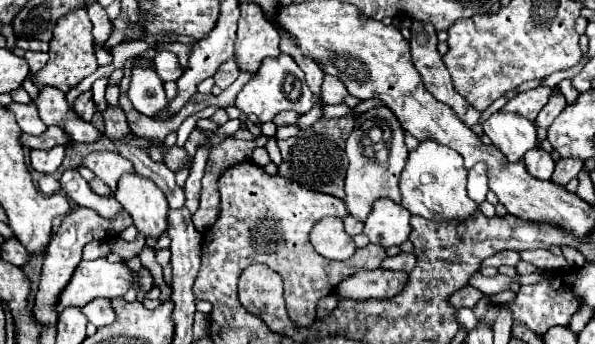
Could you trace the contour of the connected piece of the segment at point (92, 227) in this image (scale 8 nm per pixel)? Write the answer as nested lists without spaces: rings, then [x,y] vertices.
[[[77,207],[71,213],[67,213],[63,217],[63,223],[59,227],[59,231],[53,235],[51,243],[47,245],[47,255],[43,261],[43,269],[41,269],[41,283],[39,283],[39,291],[35,295],[35,307],[33,307],[33,315],[35,321],[39,325],[51,327],[57,323],[57,299],[63,291],[63,287],[67,287],[75,267],[81,261],[81,251],[89,241],[111,241],[115,237],[119,237],[119,233],[129,227],[133,221],[129,217],[127,211],[121,211],[115,219],[107,221],[103,217],[97,215],[97,211],[93,209],[85,209],[85,207]]]

